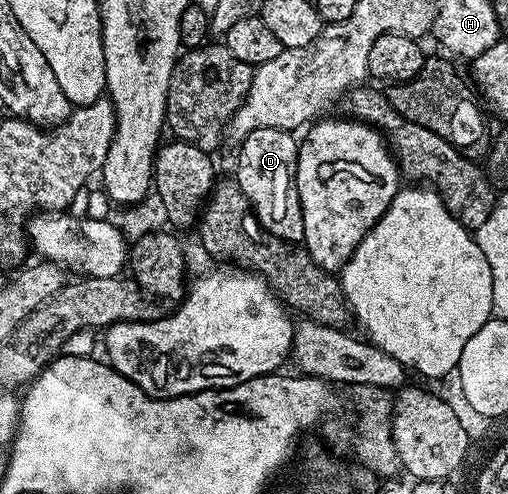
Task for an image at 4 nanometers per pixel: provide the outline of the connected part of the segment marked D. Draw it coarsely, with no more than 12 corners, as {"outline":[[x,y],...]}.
{"outline":[[259,129],[239,145],[237,185],[266,232],[305,238],[299,140]]}

